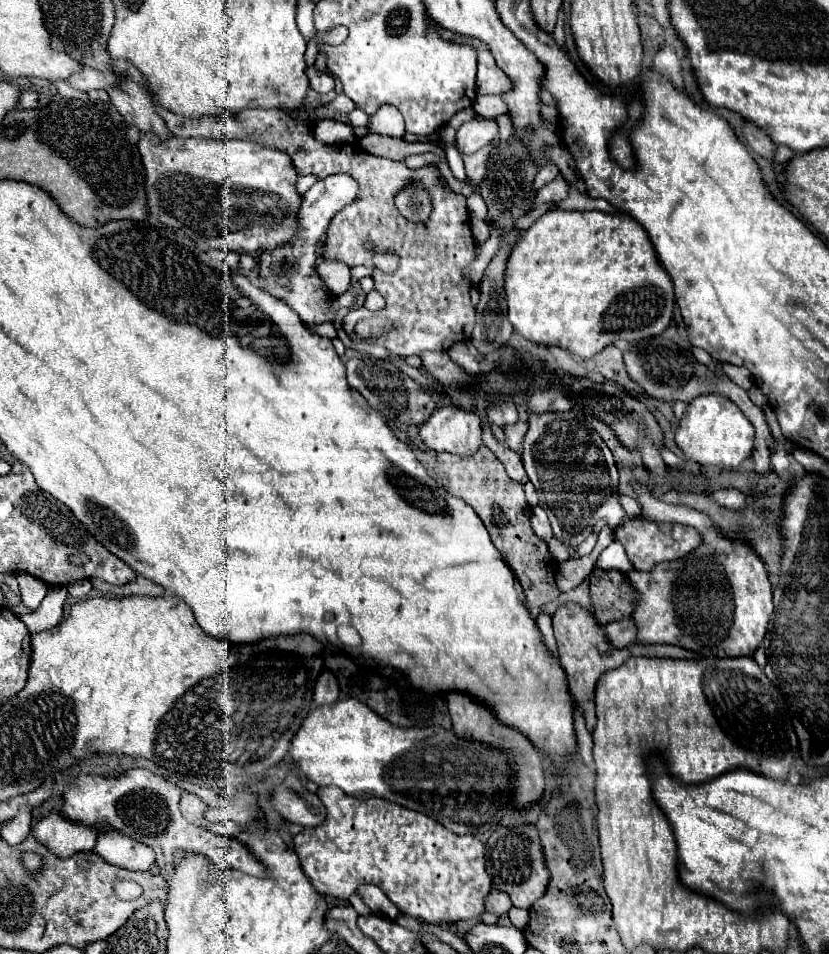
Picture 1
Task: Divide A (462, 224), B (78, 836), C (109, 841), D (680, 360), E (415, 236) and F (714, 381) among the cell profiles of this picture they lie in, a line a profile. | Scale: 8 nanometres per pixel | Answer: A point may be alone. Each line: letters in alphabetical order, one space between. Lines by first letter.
A E
B
C
D F

